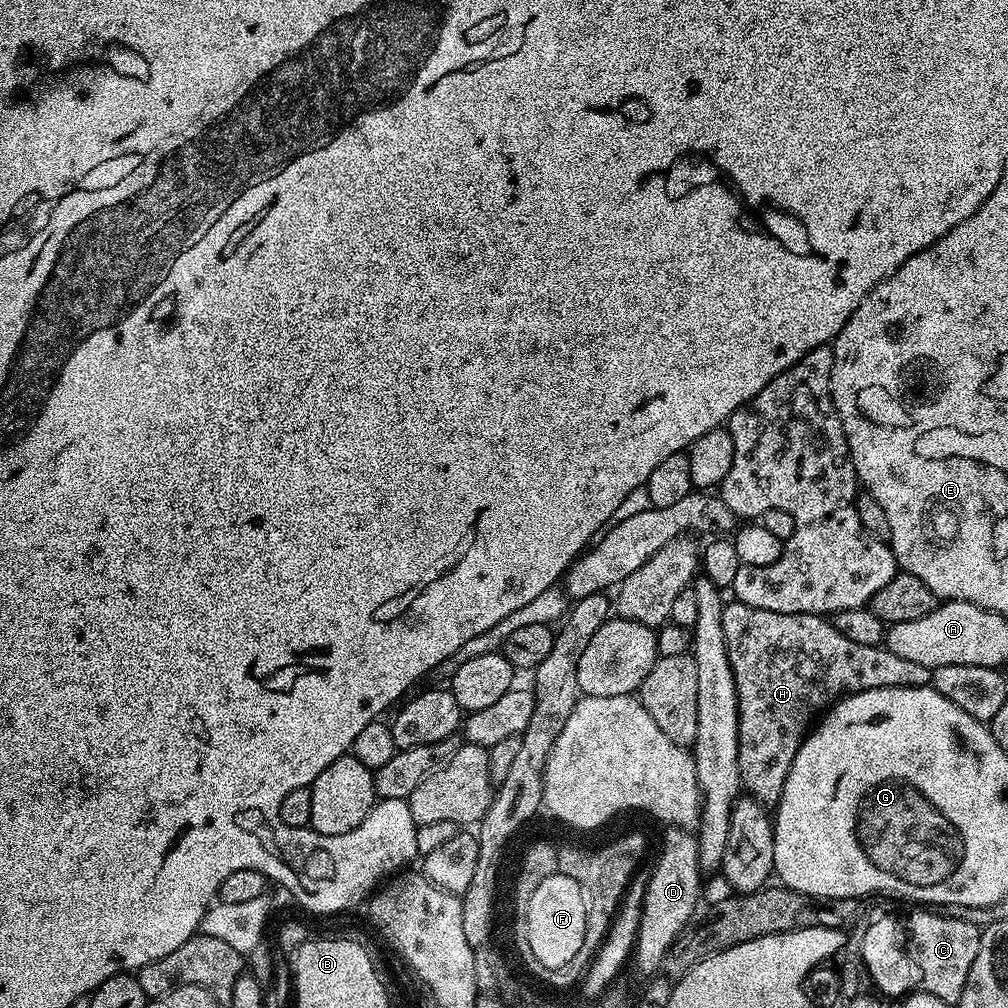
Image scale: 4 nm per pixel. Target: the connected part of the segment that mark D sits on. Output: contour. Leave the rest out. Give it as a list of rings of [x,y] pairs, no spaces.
[[[675,826],[666,831],[664,849],[661,850],[656,865],[650,868],[644,903],[640,907],[640,925],[635,933],[634,960],[636,958],[636,968],[644,978],[663,969],[670,946],[684,935],[693,923],[692,915],[695,914],[696,907],[702,904],[702,867],[697,837],[691,831]]]

